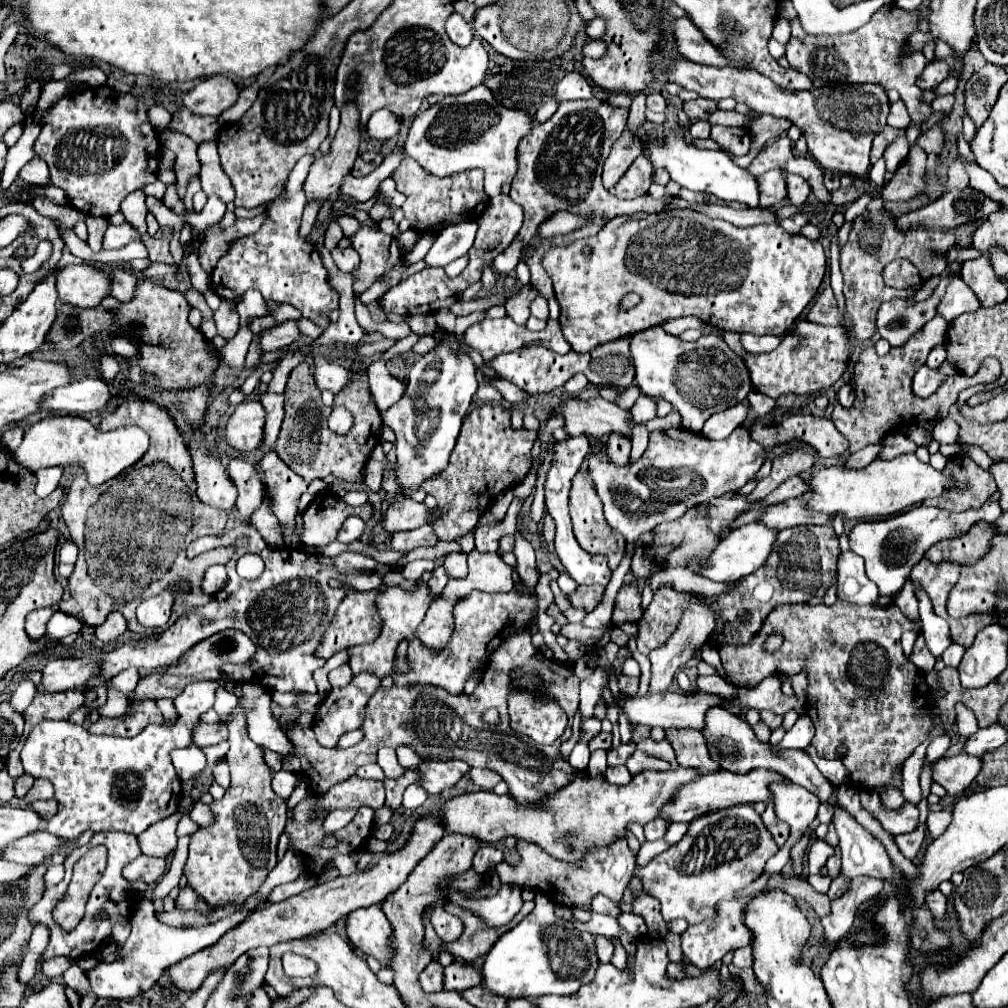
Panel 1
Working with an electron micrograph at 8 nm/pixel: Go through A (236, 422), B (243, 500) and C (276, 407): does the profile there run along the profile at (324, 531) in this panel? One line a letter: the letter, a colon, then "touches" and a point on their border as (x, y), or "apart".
A: apart
B: apart
C: apart

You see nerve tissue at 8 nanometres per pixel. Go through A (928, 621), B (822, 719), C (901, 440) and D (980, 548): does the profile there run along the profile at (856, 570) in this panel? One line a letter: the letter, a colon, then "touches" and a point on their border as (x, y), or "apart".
A: apart
B: touches (855, 604)
C: apart
D: apart

